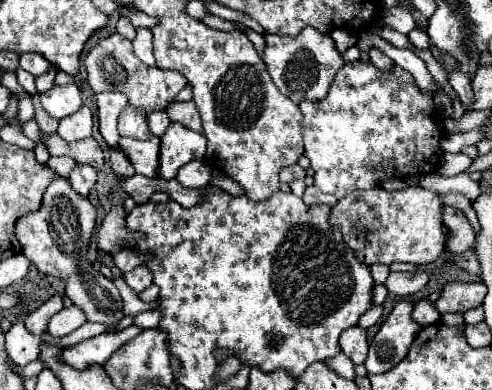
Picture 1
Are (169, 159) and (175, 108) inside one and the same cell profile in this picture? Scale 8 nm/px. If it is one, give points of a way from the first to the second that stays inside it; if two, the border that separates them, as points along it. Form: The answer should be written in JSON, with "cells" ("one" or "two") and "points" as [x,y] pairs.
{"cells":"two","points":[[171,122],[179,122],[184,126],[190,127],[192,130],[196,130],[196,132],[203,133]]}

